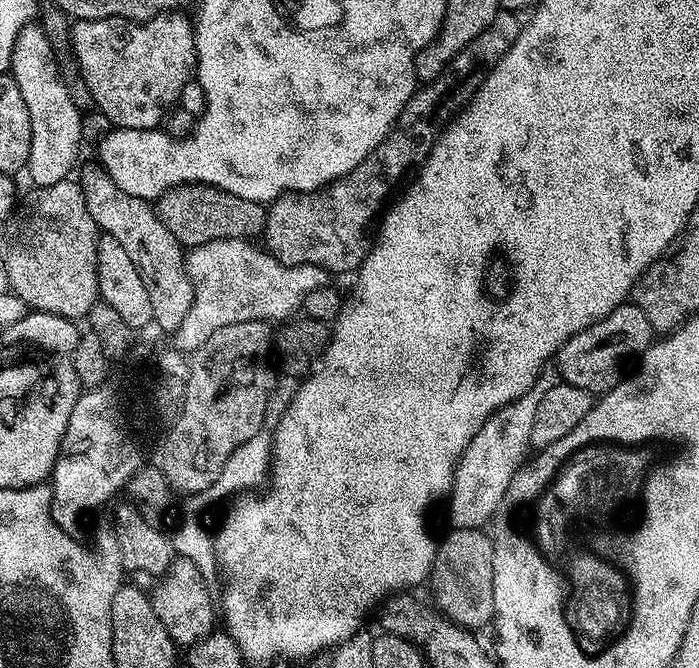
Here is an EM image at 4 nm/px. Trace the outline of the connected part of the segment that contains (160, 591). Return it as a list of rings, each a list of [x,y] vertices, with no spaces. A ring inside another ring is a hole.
[[[176,558],[172,561],[167,572],[155,587],[151,589],[150,595],[154,614],[162,621],[162,626],[166,626],[166,634],[178,646],[191,646],[212,635],[214,625],[218,620],[218,610],[214,605],[214,598],[208,594],[209,585],[200,573],[198,568],[189,560]]]

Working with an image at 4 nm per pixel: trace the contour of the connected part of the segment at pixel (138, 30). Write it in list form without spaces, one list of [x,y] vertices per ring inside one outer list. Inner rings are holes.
[[[179,11],[169,12],[163,16],[156,16],[153,20],[137,22],[124,20],[121,16],[111,16],[101,20],[77,20],[72,28],[72,52],[76,55],[76,64],[80,67],[80,76],[92,95],[92,104],[109,119],[112,126],[129,128],[130,130],[146,130],[147,128],[160,128],[166,113],[179,101],[182,94],[182,86],[186,86],[193,79],[196,70],[196,30],[191,19],[188,20]]]

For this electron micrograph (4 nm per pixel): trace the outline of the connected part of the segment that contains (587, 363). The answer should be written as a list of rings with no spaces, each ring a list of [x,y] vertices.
[[[625,302],[606,314],[606,318],[586,326],[586,330],[566,341],[554,357],[554,367],[563,383],[578,386],[593,394],[603,394],[620,383],[625,375],[624,367],[643,356],[652,343],[654,333],[646,314],[642,314],[635,302]]]

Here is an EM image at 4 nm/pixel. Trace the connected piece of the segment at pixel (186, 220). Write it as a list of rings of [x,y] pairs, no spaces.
[[[179,184],[177,188],[169,188],[166,194],[162,194],[160,199],[155,201],[154,207],[156,217],[160,219],[162,226],[166,226],[166,230],[170,230],[170,234],[174,234],[174,238],[178,238],[178,242],[188,250],[215,240],[242,240],[259,237],[263,233],[264,223],[268,217],[265,205],[250,202],[246,198],[238,198],[234,194],[223,192],[209,184]]]

